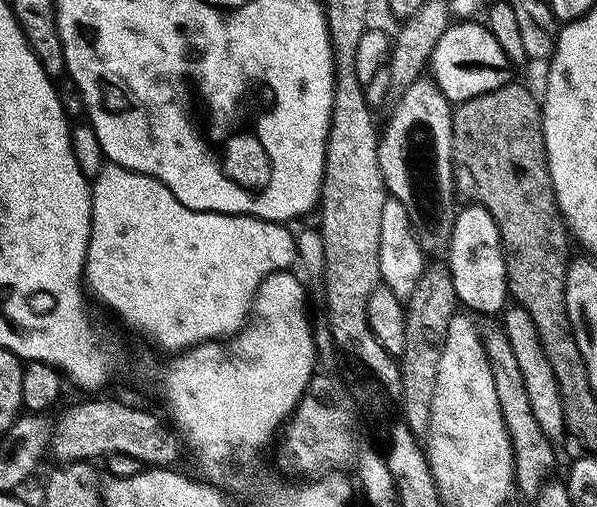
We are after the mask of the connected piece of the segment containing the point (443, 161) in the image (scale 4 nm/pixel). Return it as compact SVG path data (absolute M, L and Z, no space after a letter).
M428 76L417 78L408 88L397 97L397 104L386 124L381 129L378 146L394 146L394 142L398 142L398 146L411 148L412 140L410 134L418 126L426 126L430 132L432 140L432 160L434 162L434 174L438 184L438 194L440 202L438 204L438 212L444 216L451 215L456 208L454 206L454 198L456 199L456 191L454 188L454 149L452 148L452 120L454 119L453 105L443 96L434 80Z

